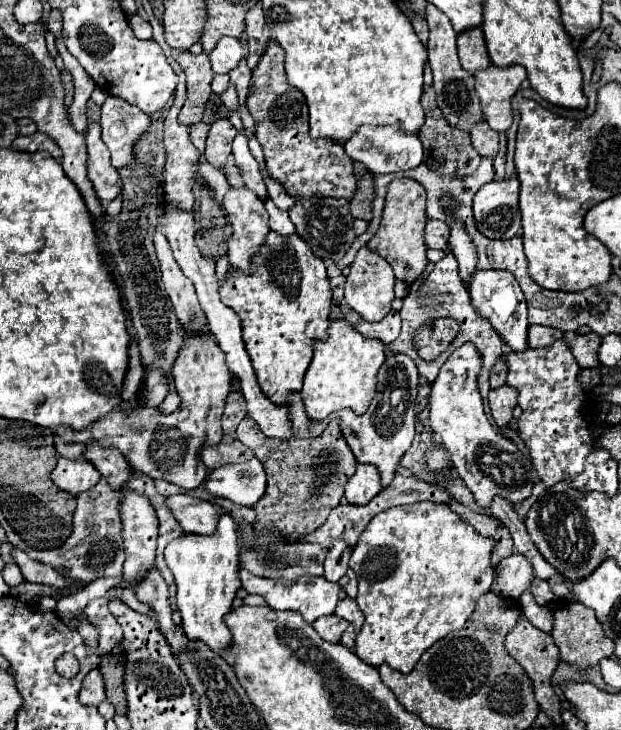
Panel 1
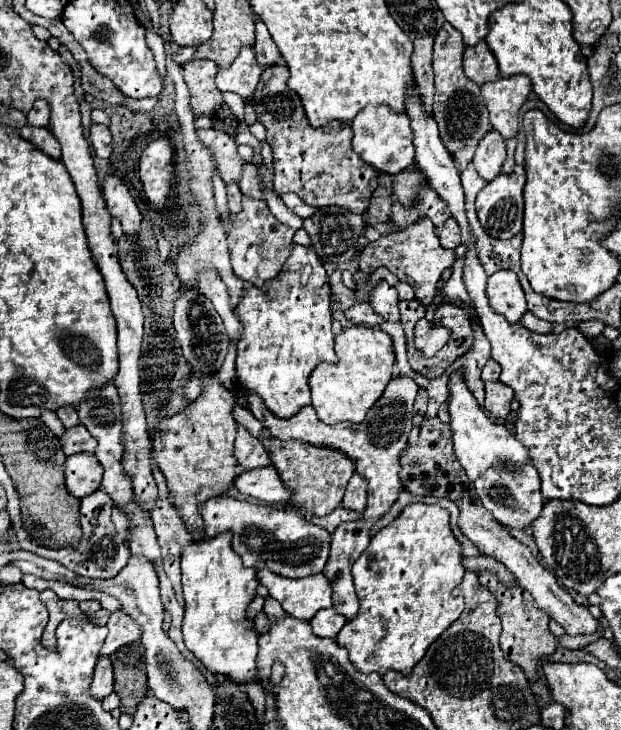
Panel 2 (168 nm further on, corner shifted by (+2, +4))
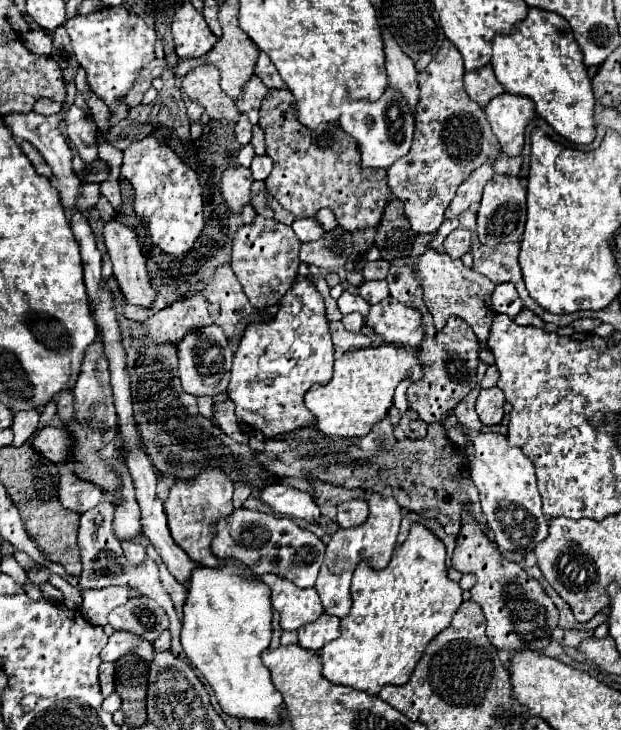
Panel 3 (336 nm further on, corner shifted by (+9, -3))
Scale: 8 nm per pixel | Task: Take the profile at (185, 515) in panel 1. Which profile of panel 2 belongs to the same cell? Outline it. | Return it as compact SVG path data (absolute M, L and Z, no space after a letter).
M216 497L200 505L200 515L206 523L206 537L212 539L220 533L232 531L232 547L242 557L246 567L270 569L282 577L308 577L322 573L328 551L330 533L308 521L294 509L276 509L272 505L254 505L232 497Z

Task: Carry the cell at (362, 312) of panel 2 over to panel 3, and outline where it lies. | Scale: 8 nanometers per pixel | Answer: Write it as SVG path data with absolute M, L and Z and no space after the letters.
M351 312L351 314L345 314L345 316L341 318L341 322L343 322L345 330L349 330L349 332L359 332L359 328L361 328L361 324L363 324L363 318L361 318L361 314Z

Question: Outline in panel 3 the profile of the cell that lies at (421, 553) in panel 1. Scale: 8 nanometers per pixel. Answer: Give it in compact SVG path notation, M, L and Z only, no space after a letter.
M411 524L409 536L403 544L395 546L389 564L383 570L371 568L369 560L361 560L353 572L351 596L353 608L341 618L341 636L329 644L325 644L319 652L323 658L323 676L335 684L351 686L357 690L365 690L369 694L379 694L385 684L403 686L411 674L419 658L423 656L427 644L445 628L449 628L453 616L461 606L461 588L457 582L449 580L445 566L445 544L433 532L429 532L423 524Z

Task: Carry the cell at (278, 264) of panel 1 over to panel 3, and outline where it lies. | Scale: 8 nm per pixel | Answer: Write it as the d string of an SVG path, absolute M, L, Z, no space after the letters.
M297 276L289 292L279 300L279 312L269 322L249 324L241 336L237 352L233 356L231 380L227 386L229 398L235 404L235 414L241 422L251 424L261 430L265 438L277 438L285 432L297 430L313 422L313 414L303 406L303 396L311 388L311 384L327 384L333 374L333 342L329 334L329 324L325 318L323 298L317 292L315 284L309 276Z

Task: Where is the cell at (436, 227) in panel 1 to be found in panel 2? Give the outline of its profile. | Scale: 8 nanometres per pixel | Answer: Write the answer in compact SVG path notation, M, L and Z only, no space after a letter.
M448 219L442 229L438 229L438 237L444 249L456 249L462 239L460 239L460 225L456 225L454 219Z

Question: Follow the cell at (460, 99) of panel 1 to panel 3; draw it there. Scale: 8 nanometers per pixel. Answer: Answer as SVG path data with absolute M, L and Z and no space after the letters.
M445 38L425 72L417 76L421 100L417 104L413 146L407 156L387 170L389 190L405 204L405 218L417 234L437 230L459 184L467 180L473 168L479 168L489 156L495 160L501 152L501 146L485 120L483 108L465 94L463 74L465 68L459 50Z

